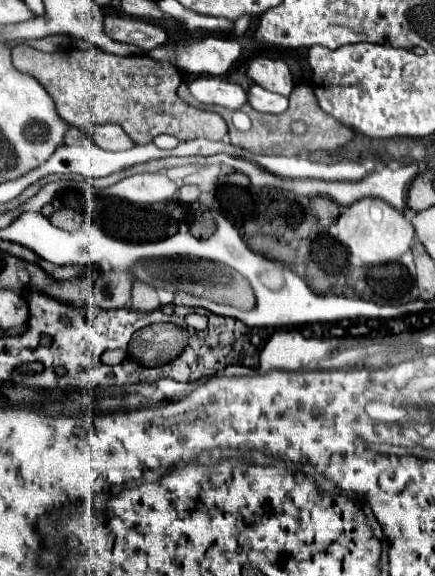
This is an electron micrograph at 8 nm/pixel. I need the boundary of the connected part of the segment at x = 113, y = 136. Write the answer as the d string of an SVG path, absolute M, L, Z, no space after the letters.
M99 124L91 130L91 134L87 134L99 148L103 150L123 150L123 148L131 148L133 140L121 130L119 124Z

